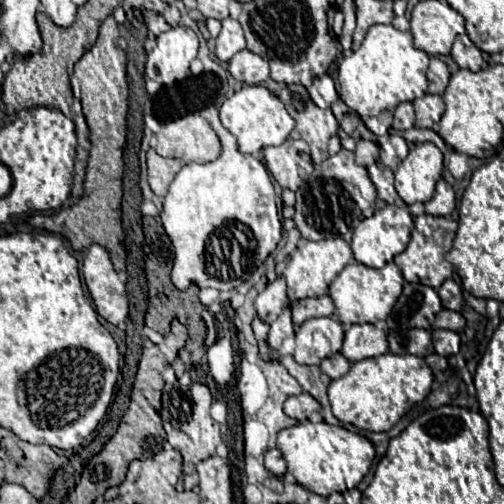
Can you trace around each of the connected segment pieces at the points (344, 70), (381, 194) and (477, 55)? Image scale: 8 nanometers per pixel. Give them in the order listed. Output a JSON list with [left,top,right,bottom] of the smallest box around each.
[[339,25,429,117],[369,163,399,203],[451,35,483,71]]

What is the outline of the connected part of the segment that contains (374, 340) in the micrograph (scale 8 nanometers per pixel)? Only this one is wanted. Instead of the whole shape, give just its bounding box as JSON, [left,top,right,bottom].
[341,325,387,363]

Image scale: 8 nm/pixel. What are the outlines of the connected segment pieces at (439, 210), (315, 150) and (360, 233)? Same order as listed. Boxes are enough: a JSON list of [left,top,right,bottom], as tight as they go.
[[425,179,455,217],[279,85,339,165],[351,205,413,269]]

